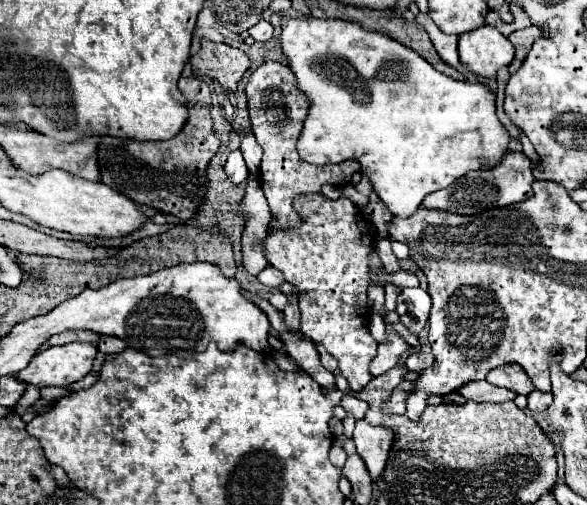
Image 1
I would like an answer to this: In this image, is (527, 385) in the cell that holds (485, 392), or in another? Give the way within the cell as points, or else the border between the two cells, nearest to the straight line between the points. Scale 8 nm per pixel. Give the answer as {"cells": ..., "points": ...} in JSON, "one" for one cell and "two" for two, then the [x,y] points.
{"cells":"two","points":[[485,379],[489,384],[511,390],[511,392],[518,395]]}

